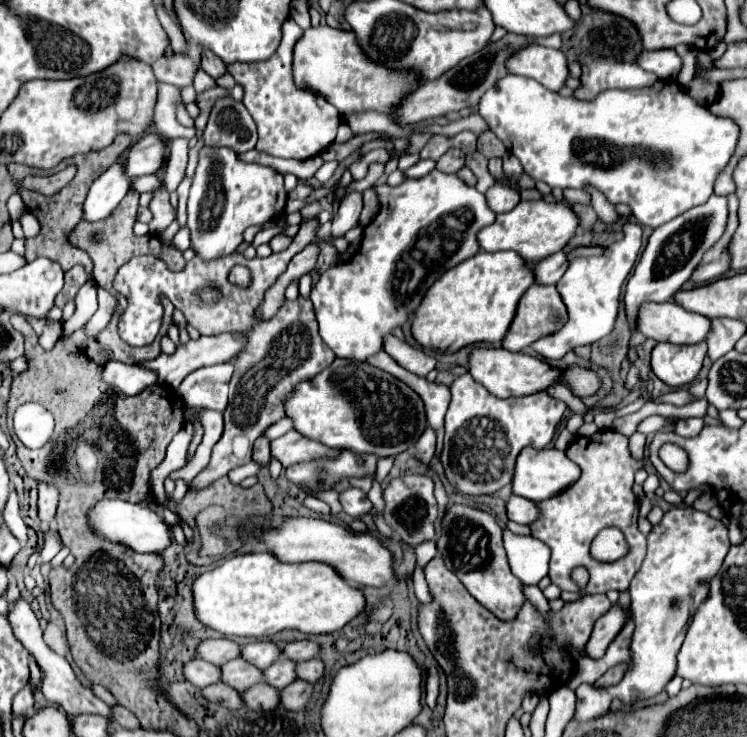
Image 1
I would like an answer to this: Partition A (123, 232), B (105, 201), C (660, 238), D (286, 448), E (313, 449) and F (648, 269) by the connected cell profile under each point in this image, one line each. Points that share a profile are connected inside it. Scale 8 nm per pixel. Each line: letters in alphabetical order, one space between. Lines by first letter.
A
B
C F
D E

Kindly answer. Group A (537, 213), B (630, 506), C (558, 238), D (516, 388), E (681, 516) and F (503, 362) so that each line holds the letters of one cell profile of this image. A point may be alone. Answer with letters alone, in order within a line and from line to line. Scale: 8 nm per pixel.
A C
B
D F
E

